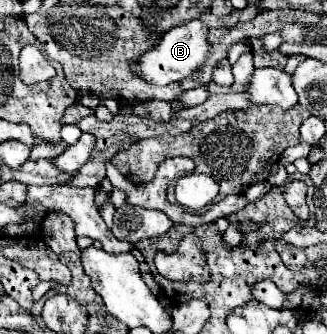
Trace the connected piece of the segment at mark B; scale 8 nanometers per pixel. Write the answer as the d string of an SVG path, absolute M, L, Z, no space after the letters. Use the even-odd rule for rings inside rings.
M190 20L182 26L176 26L158 40L158 46L152 46L136 62L130 62L130 70L154 86L180 82L186 76L194 74L194 70L198 70L198 66L202 66L202 62L206 60L206 54L210 52L206 36L208 36L208 28L200 20Z

